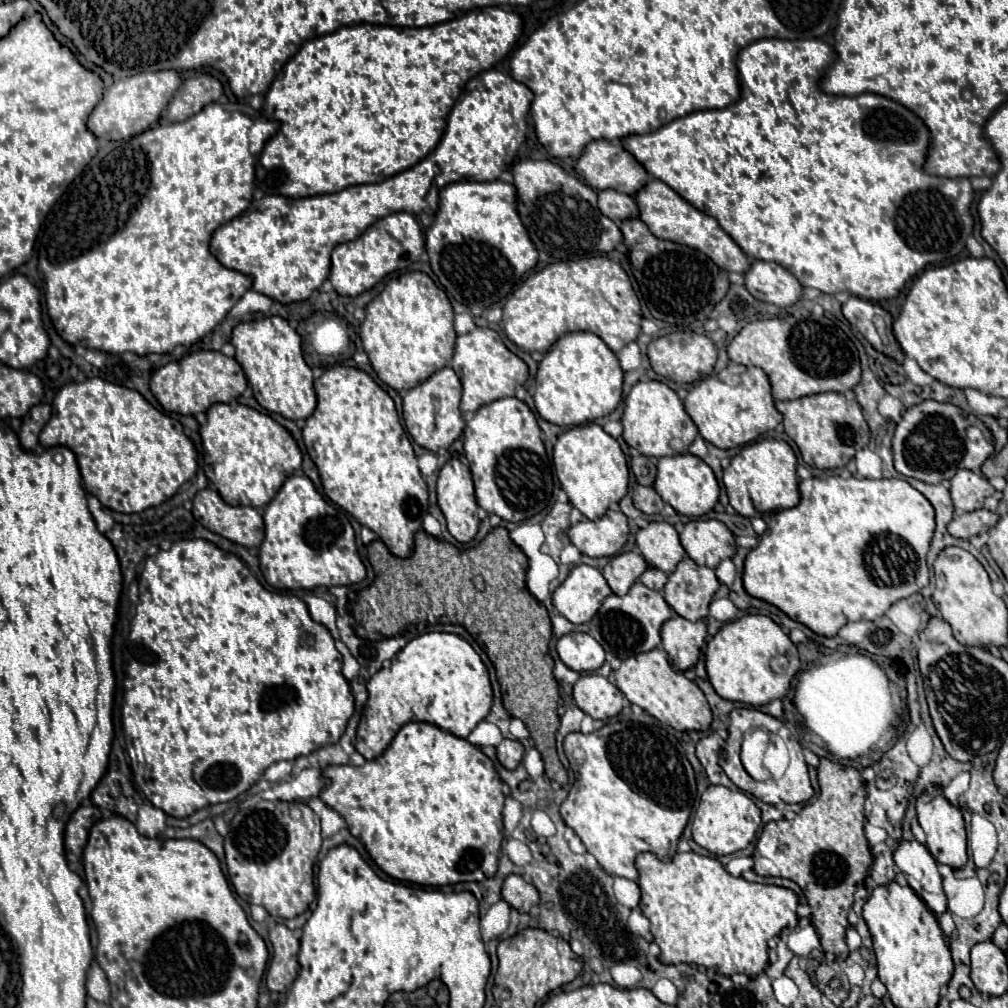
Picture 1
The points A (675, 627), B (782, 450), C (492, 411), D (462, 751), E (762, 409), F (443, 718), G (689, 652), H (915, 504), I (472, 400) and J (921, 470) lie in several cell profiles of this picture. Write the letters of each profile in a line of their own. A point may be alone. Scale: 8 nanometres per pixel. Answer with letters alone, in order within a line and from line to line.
A G
B
C
D
E
F
H
I
J

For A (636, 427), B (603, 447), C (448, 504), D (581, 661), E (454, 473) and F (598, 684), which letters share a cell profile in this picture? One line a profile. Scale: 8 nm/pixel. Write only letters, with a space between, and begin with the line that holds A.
A
B
C E
D
F

